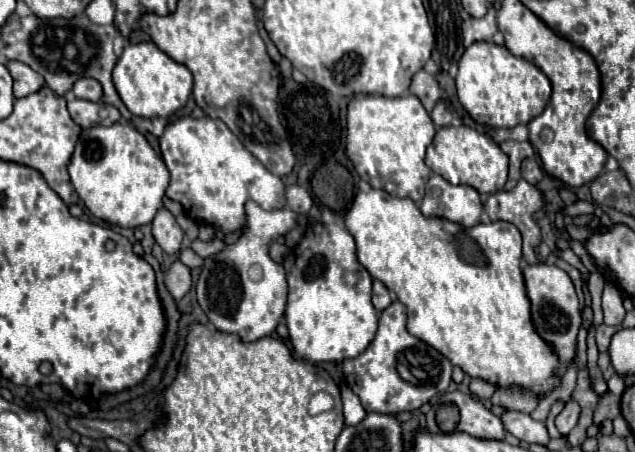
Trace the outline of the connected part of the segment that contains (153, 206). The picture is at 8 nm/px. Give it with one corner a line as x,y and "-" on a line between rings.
127,123
81,129
67,169
85,207
107,223
135,229
151,223
163,207
169,171
149,141

